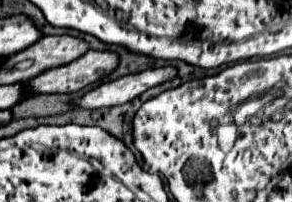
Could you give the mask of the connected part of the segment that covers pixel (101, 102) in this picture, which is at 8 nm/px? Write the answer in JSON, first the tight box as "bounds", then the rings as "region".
{"bounds":[76,66,178,108],"region":[[[164,66],[164,68],[148,68],[138,74],[122,76],[118,80],[106,82],[90,92],[86,92],[82,98],[76,100],[78,108],[110,108],[110,106],[120,106],[136,96],[140,96],[144,90],[170,82],[178,76],[178,68],[174,66]]]}

